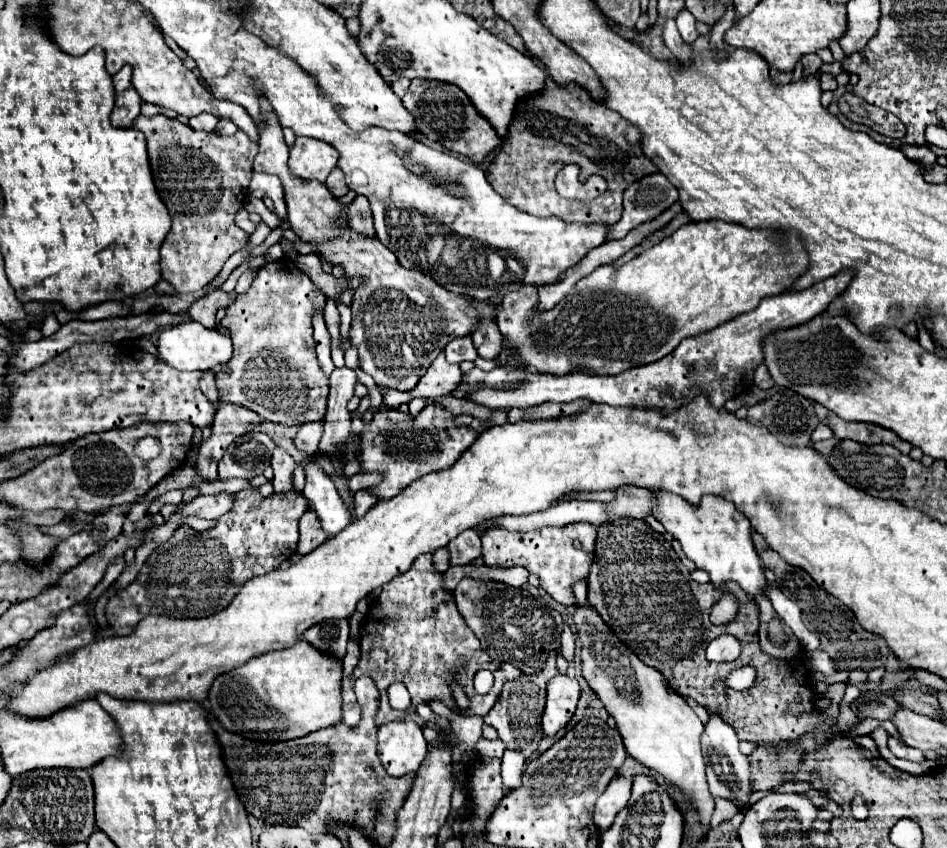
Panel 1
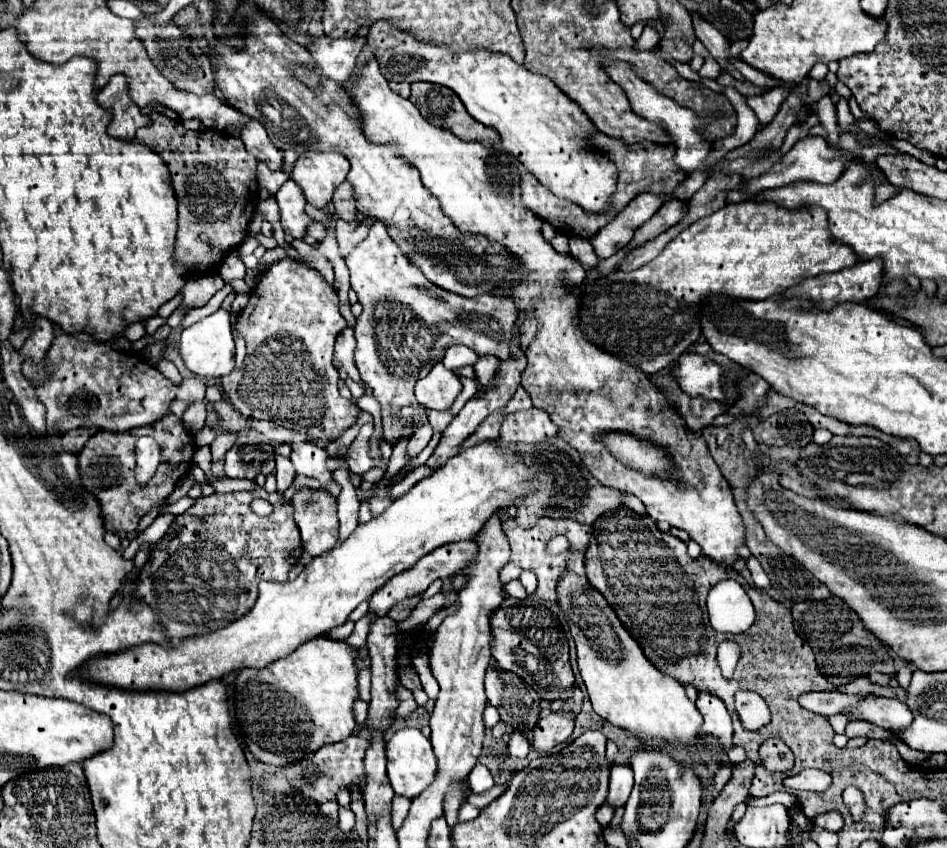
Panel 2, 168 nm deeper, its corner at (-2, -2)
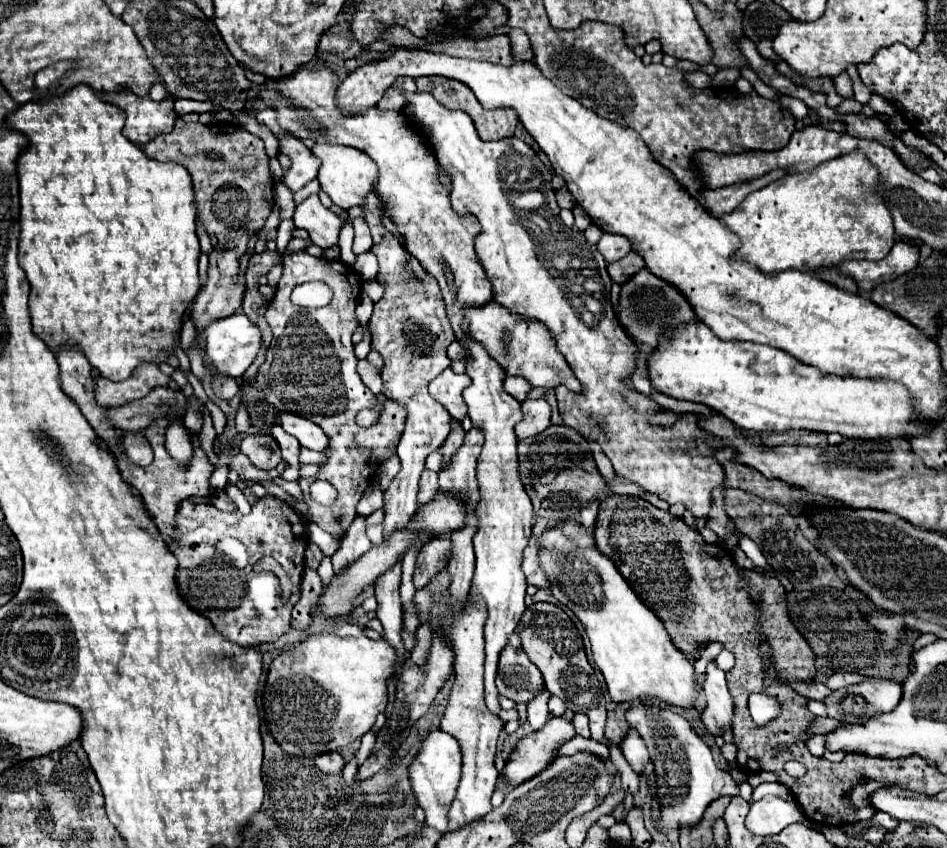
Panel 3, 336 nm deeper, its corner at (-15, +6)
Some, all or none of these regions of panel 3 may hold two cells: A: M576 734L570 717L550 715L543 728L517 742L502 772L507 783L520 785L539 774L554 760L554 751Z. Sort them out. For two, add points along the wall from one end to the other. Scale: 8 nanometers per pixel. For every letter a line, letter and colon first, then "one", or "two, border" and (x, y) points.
A: one

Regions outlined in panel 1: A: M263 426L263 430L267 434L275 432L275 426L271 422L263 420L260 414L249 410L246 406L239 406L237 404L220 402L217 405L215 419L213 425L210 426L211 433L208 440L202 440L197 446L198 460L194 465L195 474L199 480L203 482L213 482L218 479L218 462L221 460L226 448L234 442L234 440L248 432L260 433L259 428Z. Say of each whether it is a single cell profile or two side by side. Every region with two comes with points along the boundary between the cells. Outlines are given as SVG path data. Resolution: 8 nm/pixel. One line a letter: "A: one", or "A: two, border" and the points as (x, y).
A: one

